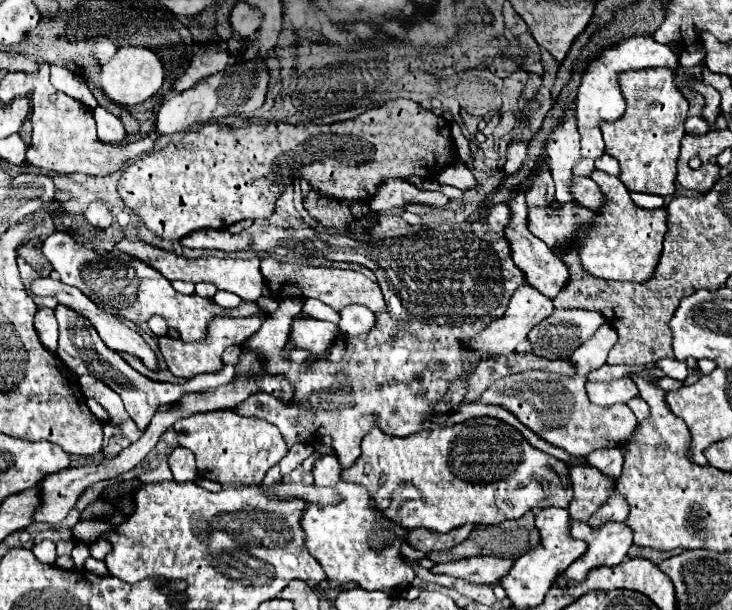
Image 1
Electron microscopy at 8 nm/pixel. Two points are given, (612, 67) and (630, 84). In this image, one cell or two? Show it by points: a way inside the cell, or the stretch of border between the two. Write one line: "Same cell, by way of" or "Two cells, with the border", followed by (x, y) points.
Two cells, with the border (602, 131), (602, 123), (614, 123), (615, 120), (620, 119), (626, 112), (627, 103), (620, 89), (620, 75), (622, 73), (651, 68), (676, 70)

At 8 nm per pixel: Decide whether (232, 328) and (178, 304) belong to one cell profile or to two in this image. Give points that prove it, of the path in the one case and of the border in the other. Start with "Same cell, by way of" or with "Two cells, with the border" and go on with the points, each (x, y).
Two cells, with the border (180, 338), (180, 341), (184, 343), (199, 343), (201, 340), (206, 339), (208, 325), (215, 318), (248, 318), (261, 314)

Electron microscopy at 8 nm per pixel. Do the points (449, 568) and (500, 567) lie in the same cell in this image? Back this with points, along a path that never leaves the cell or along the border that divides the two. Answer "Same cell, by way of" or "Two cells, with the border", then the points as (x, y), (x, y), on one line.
Same cell, by way of (482, 566)

